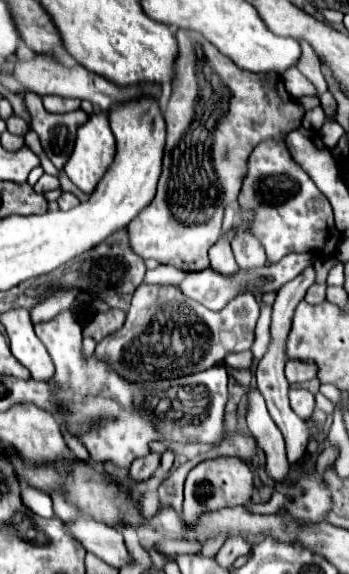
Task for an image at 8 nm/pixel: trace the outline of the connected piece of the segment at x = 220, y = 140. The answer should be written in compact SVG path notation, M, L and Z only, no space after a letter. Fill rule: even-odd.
M184 28L176 32L176 40L178 40L180 54L176 60L176 80L172 86L172 96L164 112L168 136L166 136L162 174L158 180L158 192L154 200L138 214L138 218L130 222L128 240L130 240L130 248L140 258L154 258L160 264L168 264L184 272L198 272L198 270L208 268L208 248L220 236L224 208L232 204L240 192L248 154L262 140L278 138L282 136L282 132L290 132L298 128L304 116L304 110L286 92L280 76L276 76L274 72L270 74L246 72L238 68L236 64L232 64L230 60L220 60L214 66L214 72L220 78L218 82L222 82L220 90L210 86L206 78L200 78L200 84L198 84L198 50L218 50L218 48L214 48L202 34L184 30ZM198 106L204 110L204 116L198 116Z

